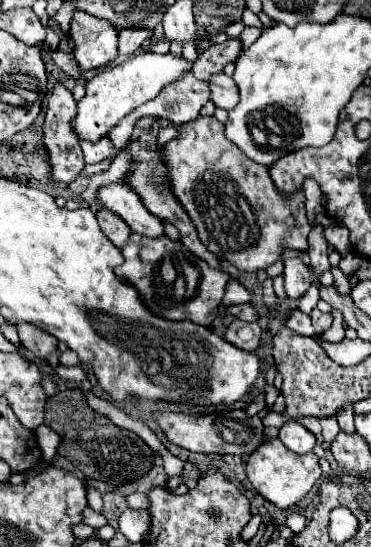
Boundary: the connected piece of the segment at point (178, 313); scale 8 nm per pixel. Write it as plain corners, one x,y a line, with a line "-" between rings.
132,232
128,244
122,248
124,264
116,268
116,276
132,284
140,294
144,306
164,320
190,320
200,326
210,326
218,316
224,288
232,276
220,268
210,268
204,260
192,256
184,244
172,242
168,236
148,238

